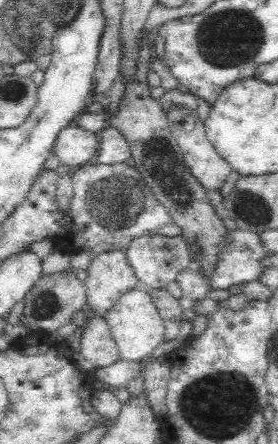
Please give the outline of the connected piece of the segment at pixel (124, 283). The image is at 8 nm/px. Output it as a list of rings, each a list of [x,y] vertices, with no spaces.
[[[124,246],[92,258],[84,284],[87,303],[99,317],[108,312],[123,295],[140,286]]]

